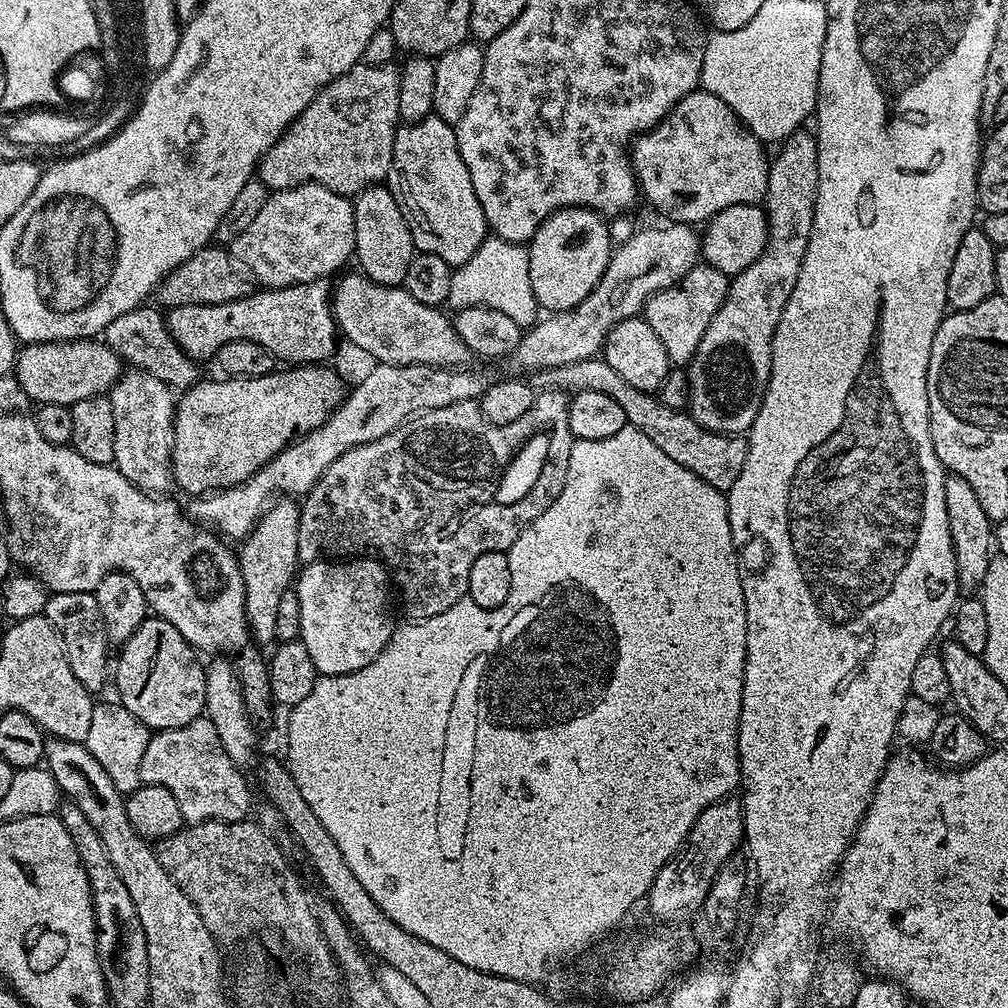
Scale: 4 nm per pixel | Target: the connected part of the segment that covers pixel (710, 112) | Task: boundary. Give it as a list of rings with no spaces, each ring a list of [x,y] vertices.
[[[697,90],[691,92],[686,98],[682,98],[682,102],[675,104],[672,107],[672,113],[661,124],[657,124],[651,132],[636,138],[630,149],[630,159],[632,161],[632,171],[636,174],[639,195],[643,199],[645,196],[664,215],[663,219],[665,221],[674,224],[700,226],[711,220],[714,214],[726,210],[726,206],[760,204],[763,201],[764,195],[768,193],[768,165],[770,163],[769,157],[767,155],[764,157],[764,151],[766,151],[765,145],[745,124],[741,124],[739,118],[734,114],[734,110],[730,110],[730,106],[726,106],[726,102],[722,102],[722,98],[703,90]]]

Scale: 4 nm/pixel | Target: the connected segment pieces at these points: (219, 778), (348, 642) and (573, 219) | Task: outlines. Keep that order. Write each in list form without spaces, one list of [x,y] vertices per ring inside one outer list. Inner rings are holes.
[[[201,718],[181,728],[166,728],[149,738],[142,755],[140,783],[166,786],[178,802],[188,824],[225,820],[232,824],[245,819],[252,808],[252,792],[244,781],[245,773],[226,754],[214,730],[214,722]]]
[[[321,558],[305,563],[299,569],[298,575],[294,580],[294,589],[298,596],[298,607],[301,610],[298,639],[304,643],[306,650],[309,651],[310,658],[313,659],[316,671],[320,676],[337,676],[338,674],[350,674],[354,670],[362,670],[362,666],[370,666],[370,662],[374,662],[374,658],[378,658],[378,654],[382,654],[382,650],[390,642],[394,631],[394,623],[392,624],[392,604],[388,601],[388,588],[390,592],[390,577],[387,568],[380,561],[371,558]]]
[[[564,208],[547,216],[527,245],[530,258],[530,286],[541,309],[549,313],[565,312],[598,286],[614,251],[614,239],[608,233],[609,221],[589,208]]]

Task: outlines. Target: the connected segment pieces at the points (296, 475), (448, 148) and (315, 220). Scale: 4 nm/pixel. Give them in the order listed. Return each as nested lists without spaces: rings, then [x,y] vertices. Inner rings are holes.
[[[379,363],[367,379],[345,395],[344,400],[332,411],[330,419],[322,422],[322,426],[292,441],[274,459],[266,462],[266,466],[246,478],[246,482],[195,497],[191,501],[192,505],[186,508],[187,515],[195,523],[219,534],[225,541],[243,542],[252,533],[252,527],[264,509],[277,497],[281,494],[288,498],[307,496],[318,478],[326,474],[330,462],[346,454],[346,450],[374,442],[412,417],[435,408],[454,406],[467,400],[479,401],[481,394],[488,388],[490,376],[484,372],[471,372],[470,369],[468,366],[435,368],[417,364],[398,366]]]
[[[433,114],[417,124],[397,127],[386,187],[397,200],[409,224],[416,252],[438,254],[442,262],[459,266],[470,262],[478,246],[482,246],[482,242],[489,239],[490,229],[486,222],[486,214],[482,214],[482,202],[478,202],[478,194],[474,194],[474,182],[470,182],[470,170],[466,170],[466,162],[462,162],[456,129],[453,125],[447,124],[442,117]]]
[[[321,184],[272,192],[249,228],[231,241],[230,252],[250,276],[252,271],[251,279],[265,289],[289,288],[291,284],[331,277],[331,272],[339,273],[339,268],[355,253],[353,201]]]

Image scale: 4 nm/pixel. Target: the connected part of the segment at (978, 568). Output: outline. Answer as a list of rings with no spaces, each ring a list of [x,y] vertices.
[[[945,475],[946,522],[950,522],[950,538],[954,542],[954,562],[958,566],[958,582],[968,594],[976,594],[984,587],[986,570],[994,555],[994,521],[982,510],[978,494],[961,476]]]

